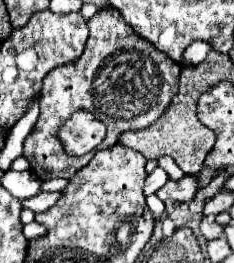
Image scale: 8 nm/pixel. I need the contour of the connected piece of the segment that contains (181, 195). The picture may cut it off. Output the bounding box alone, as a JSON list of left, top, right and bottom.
[157,176,197,202]

